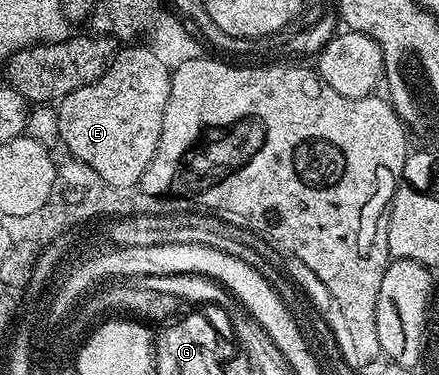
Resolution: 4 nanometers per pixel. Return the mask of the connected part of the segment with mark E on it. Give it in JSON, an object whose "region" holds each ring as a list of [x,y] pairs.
{"region":[[[131,44],[131,49],[119,48],[113,60],[98,79],[72,91],[57,106],[62,145],[69,156],[91,168],[100,179],[114,188],[132,188],[144,175],[148,163],[156,155],[164,127],[164,111],[170,94],[171,70],[160,63],[151,49]]]}

